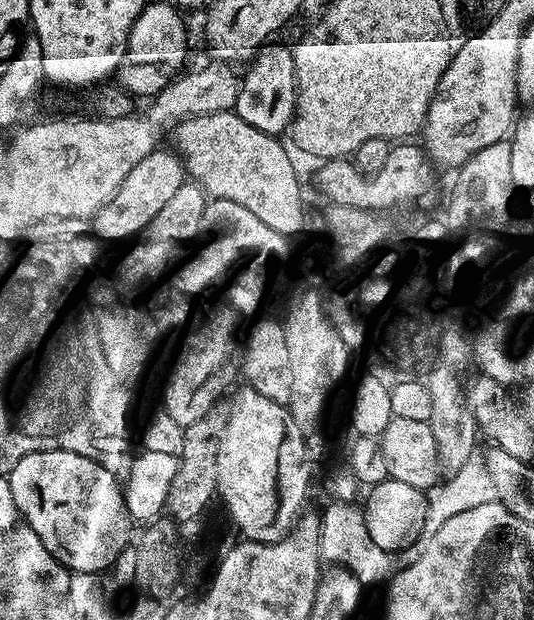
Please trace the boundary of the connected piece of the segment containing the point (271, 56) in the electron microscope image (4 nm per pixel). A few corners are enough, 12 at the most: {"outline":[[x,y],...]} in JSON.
{"outline":[[259,48],[233,111],[270,136],[294,120],[294,53]]}

